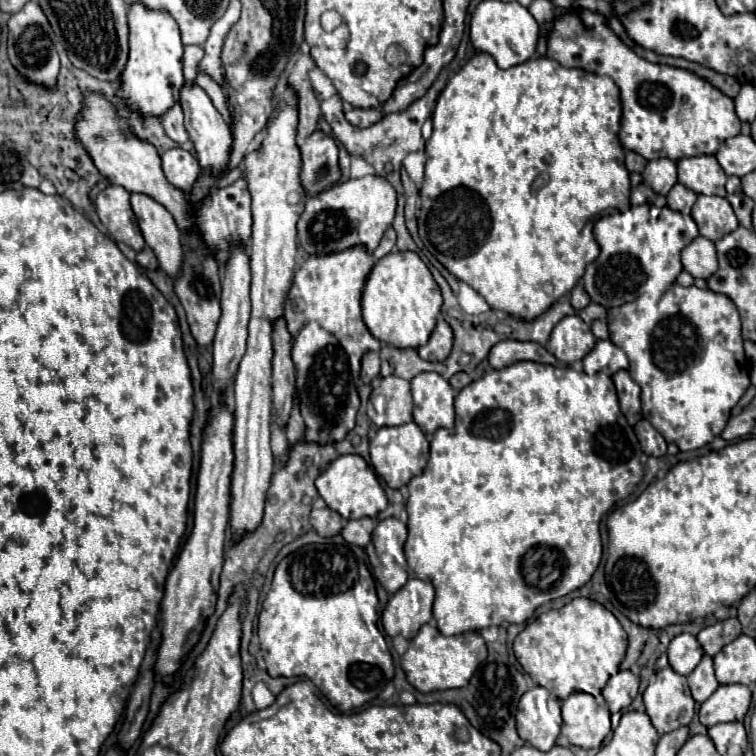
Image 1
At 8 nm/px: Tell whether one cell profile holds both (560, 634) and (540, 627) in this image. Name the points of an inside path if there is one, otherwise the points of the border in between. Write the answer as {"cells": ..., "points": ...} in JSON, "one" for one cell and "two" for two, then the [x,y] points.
{"cells":"one","points":[[550,629]]}

